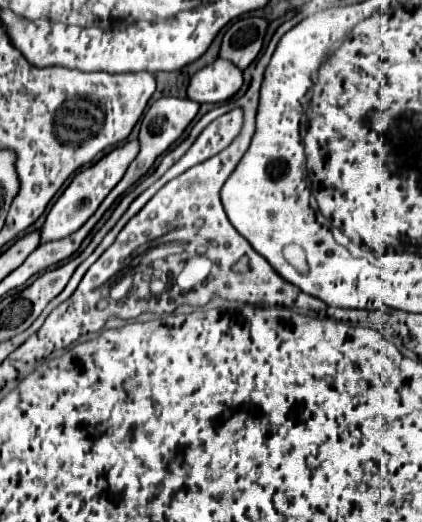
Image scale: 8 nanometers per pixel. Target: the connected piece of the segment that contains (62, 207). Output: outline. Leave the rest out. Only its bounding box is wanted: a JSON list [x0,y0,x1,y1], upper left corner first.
[41,140,139,242]

